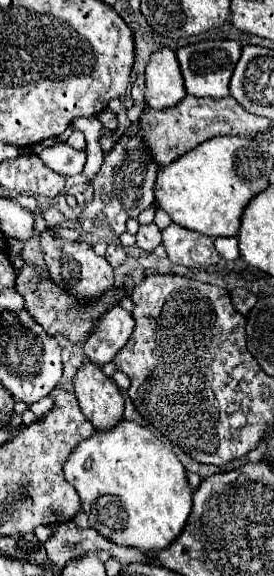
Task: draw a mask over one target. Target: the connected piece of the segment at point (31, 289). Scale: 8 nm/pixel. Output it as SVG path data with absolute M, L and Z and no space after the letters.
M25 266L19 270L17 274L17 290L21 292L21 296L25 296L25 304L31 312L31 316L35 318L35 322L39 322L47 334L55 336L59 332L63 332L65 336L69 336L71 342L81 342L97 324L99 316L105 314L107 308L113 308L119 300L119 292L117 288L111 288L105 298L97 300L95 304L77 304L73 300L73 296L65 296L65 292L61 292L59 288L55 288L53 282L47 282L43 280L41 272L37 272L33 266Z

